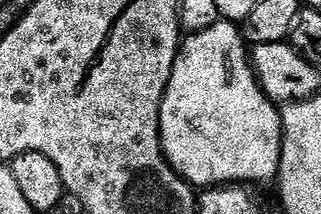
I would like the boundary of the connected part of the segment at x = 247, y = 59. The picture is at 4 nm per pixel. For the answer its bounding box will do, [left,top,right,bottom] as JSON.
[160,20,283,187]

